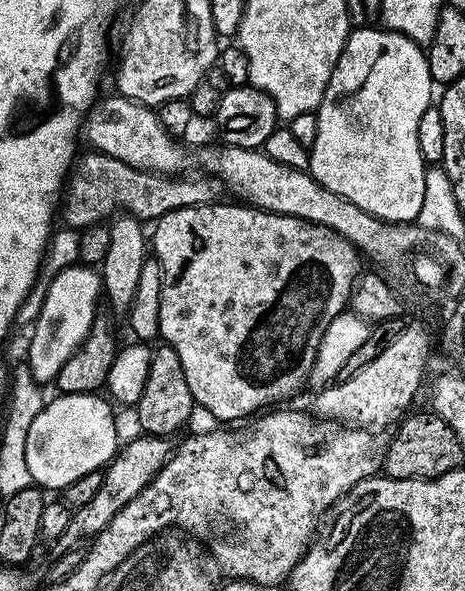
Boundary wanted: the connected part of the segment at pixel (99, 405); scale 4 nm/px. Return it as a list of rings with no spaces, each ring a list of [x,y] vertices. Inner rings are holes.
[[[95,392],[60,393],[58,397],[52,402],[50,399],[30,425],[25,439],[25,461],[36,487],[63,492],[87,473],[102,471],[115,457],[121,445],[121,437],[115,431],[112,403],[106,397]]]

